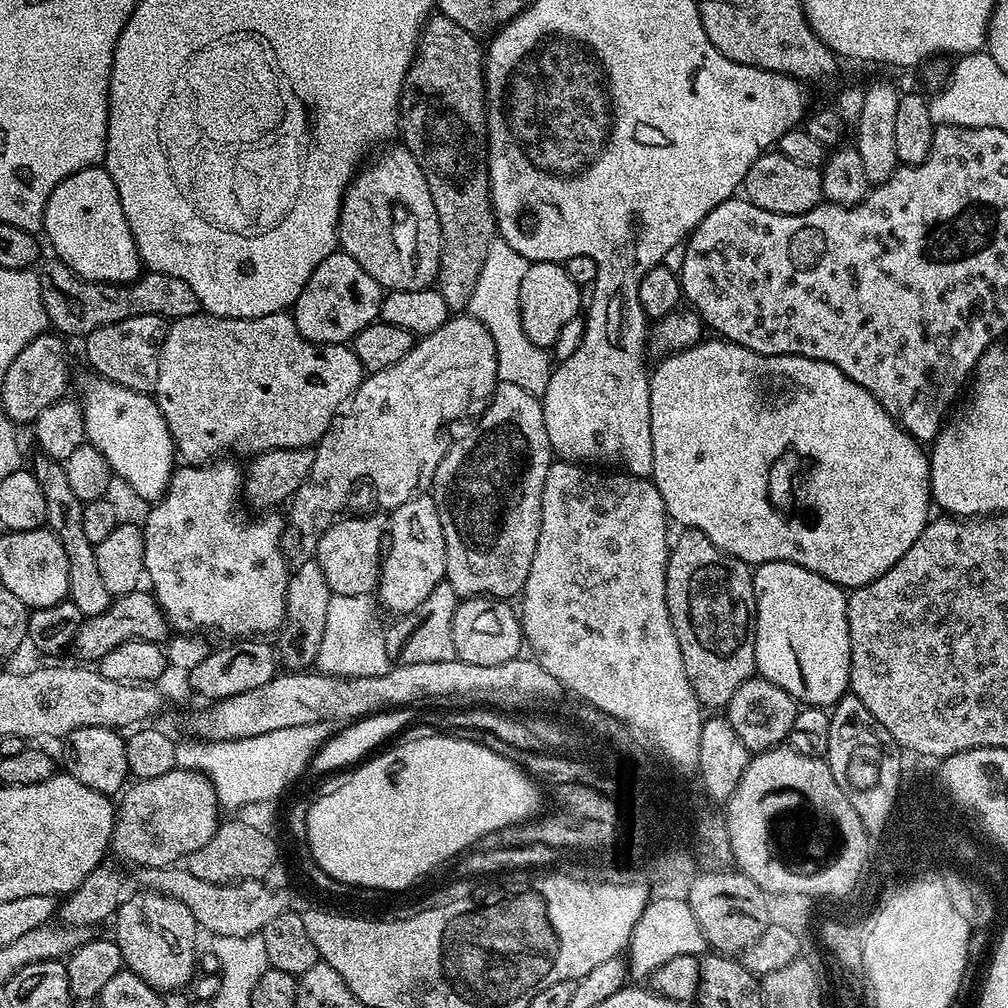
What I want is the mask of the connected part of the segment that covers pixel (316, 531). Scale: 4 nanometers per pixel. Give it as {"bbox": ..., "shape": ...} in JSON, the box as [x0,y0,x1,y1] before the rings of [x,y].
{"bbox":[280,314,497,562],"shape":[[[469,314],[453,315],[438,330],[434,330],[434,334],[419,337],[402,362],[394,362],[394,366],[386,370],[365,375],[348,401],[346,411],[337,415],[319,444],[315,445],[314,451],[320,455],[320,460],[314,458],[316,472],[310,470],[306,478],[308,484],[302,482],[290,501],[292,509],[286,512],[286,520],[291,530],[285,531],[280,538],[285,557],[300,562],[315,549],[320,535],[337,519],[336,511],[344,504],[344,492],[351,490],[355,480],[369,480],[376,491],[377,502],[385,510],[402,506],[402,502],[427,489],[442,455],[440,431],[444,424],[458,419],[479,392],[484,398],[491,397],[497,383],[495,344],[483,322]]]}

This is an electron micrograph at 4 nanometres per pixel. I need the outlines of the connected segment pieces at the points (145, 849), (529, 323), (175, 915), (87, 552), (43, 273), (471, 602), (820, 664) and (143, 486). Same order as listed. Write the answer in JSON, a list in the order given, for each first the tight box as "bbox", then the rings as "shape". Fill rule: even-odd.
[{"bbox":[110,767,222,870],"shape":[[[175,767],[161,777],[137,779],[119,800],[116,828],[112,831],[110,848],[113,853],[116,851],[118,859],[125,860],[128,864],[137,864],[135,867],[140,870],[167,868],[183,861],[191,852],[198,850],[198,846],[206,846],[206,842],[214,838],[216,828],[222,822],[222,809],[214,786],[207,776],[191,772],[189,768]]]},{"bbox":[520,260,581,349],"shape":[[[555,260],[529,263],[526,274],[522,275],[520,292],[522,330],[526,338],[538,348],[551,349],[562,326],[581,315],[580,292],[581,285],[575,284],[570,274],[566,274],[563,263]]]},{"bbox":[114,890,196,994],"shape":[[[136,890],[133,896],[125,895],[114,913],[116,933],[114,939],[124,959],[123,967],[138,974],[138,978],[165,994],[183,989],[184,983],[196,968],[196,932],[194,914],[174,898],[161,892]]]},{"bbox":[30,455,113,618],"shape":[[[37,455],[37,460],[30,464],[30,470],[38,478],[38,486],[42,486],[42,494],[46,494],[46,518],[47,527],[56,533],[62,542],[62,550],[66,550],[66,562],[70,566],[70,582],[68,583],[68,596],[72,604],[78,606],[78,610],[85,618],[102,614],[112,603],[113,597],[102,586],[98,578],[98,562],[96,561],[96,549],[86,538],[82,531],[82,510],[84,504],[70,490],[70,482],[66,479],[66,470],[59,460],[52,460],[49,456]]]},{"bbox":[38,258,201,338],"shape":[[[58,258],[51,259],[45,259],[44,269],[38,272],[42,304],[49,325],[65,337],[83,338],[102,326],[110,326],[126,318],[163,316],[174,321],[201,311],[194,290],[190,290],[182,278],[148,270],[130,284],[99,284],[97,280],[83,280],[73,268],[68,268]]]},{"bbox":[454,596,522,666],"shape":[[[470,596],[461,599],[454,610],[454,650],[456,659],[462,662],[470,662],[470,666],[498,666],[510,662],[512,659],[521,655],[522,648],[522,629],[520,618],[515,607],[511,603],[505,602],[500,598],[489,598],[486,596]]]},{"bbox":[752,560,850,706],"shape":[[[771,560],[759,565],[753,571],[752,581],[756,591],[754,627],[759,675],[781,687],[801,705],[833,706],[839,703],[850,688],[850,626],[845,589],[785,560]]]},{"bbox":[82,374,178,502],"shape":[[[95,374],[89,377],[84,384],[84,404],[82,400],[82,423],[87,443],[106,458],[113,477],[121,476],[147,502],[159,500],[168,489],[178,460],[176,446],[160,407],[149,393],[112,384]]]}]

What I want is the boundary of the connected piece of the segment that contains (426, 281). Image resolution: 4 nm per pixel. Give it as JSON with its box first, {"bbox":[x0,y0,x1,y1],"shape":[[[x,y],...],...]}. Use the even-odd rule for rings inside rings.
{"bbox":[338,146,443,292],"shape":[[[402,146],[406,148],[388,148],[385,147],[383,151],[385,150],[384,153],[381,154],[380,160],[376,160],[373,162],[372,165],[367,168],[367,166],[361,167],[359,171],[353,175],[352,181],[348,183],[348,188],[346,191],[344,191],[344,199],[341,200],[340,202],[340,222],[338,225],[338,244],[339,247],[346,253],[350,254],[350,258],[354,258],[354,262],[358,262],[358,266],[362,266],[362,270],[366,270],[366,274],[370,274],[370,278],[374,278],[377,282],[380,283],[381,289],[384,290],[391,290],[393,292],[397,292],[398,290],[422,290],[423,288],[431,288],[433,285],[437,283],[437,276],[439,274],[439,264],[440,264],[440,254],[441,254],[441,244],[443,242],[442,240],[442,234],[440,233],[440,228],[439,228],[439,220],[438,220],[438,213],[434,208],[434,201],[432,197],[430,196],[430,190],[428,189],[427,186],[427,180],[424,177],[423,170],[420,169],[420,163],[421,161],[416,158],[415,154],[411,152],[410,149],[411,147],[408,146]]]}

